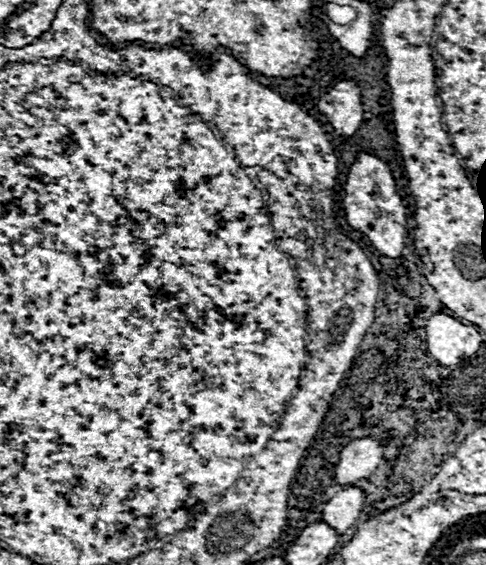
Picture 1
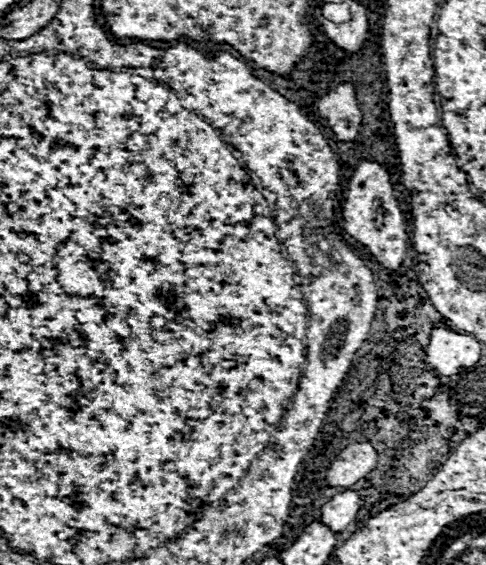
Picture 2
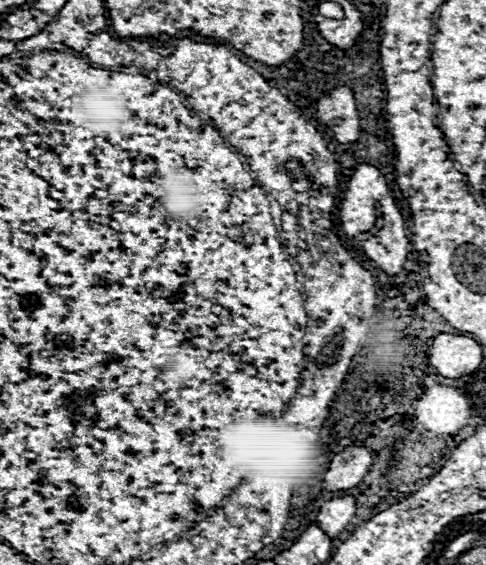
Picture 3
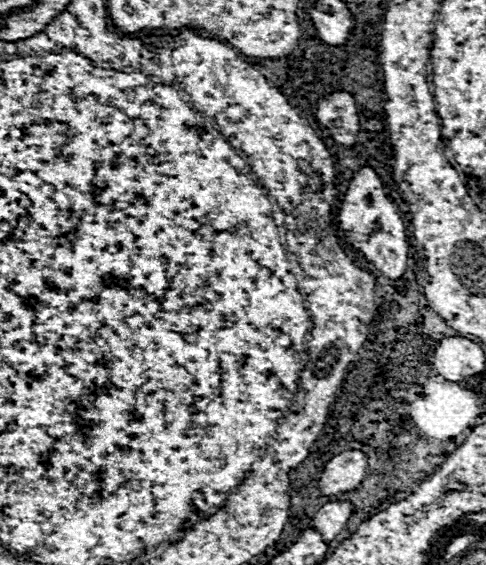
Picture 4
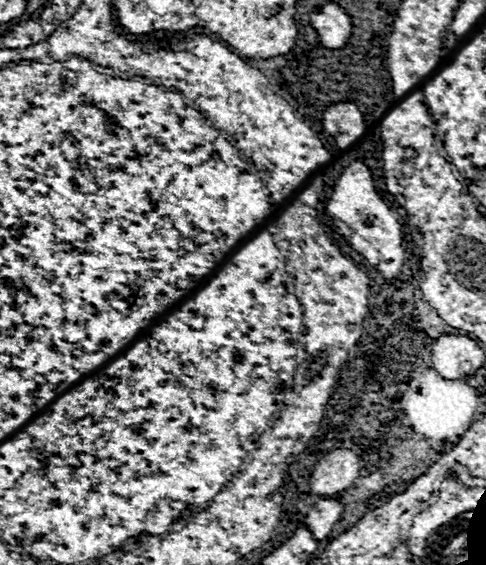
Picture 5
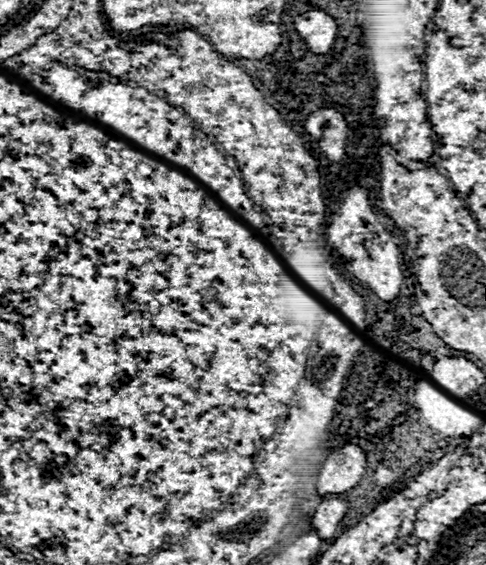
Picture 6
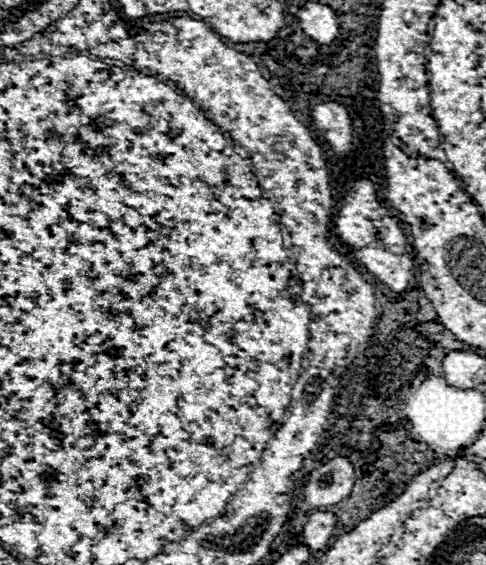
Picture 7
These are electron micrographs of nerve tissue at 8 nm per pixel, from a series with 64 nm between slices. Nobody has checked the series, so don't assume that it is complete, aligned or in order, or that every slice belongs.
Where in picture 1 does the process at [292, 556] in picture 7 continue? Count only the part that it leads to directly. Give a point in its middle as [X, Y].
[315, 547]

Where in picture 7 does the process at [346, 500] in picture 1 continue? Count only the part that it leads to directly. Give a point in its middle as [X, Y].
[317, 533]

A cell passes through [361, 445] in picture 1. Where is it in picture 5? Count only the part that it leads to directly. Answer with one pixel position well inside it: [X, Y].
[339, 470]

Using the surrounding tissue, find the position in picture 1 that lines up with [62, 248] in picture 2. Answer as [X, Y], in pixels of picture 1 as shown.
[66, 244]

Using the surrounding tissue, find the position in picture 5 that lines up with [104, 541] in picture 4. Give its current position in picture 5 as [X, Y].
[96, 532]

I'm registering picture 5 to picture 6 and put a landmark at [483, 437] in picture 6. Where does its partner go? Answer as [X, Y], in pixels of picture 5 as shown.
[471, 445]

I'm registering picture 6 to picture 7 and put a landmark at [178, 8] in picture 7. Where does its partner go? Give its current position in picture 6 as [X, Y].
[172, 17]

